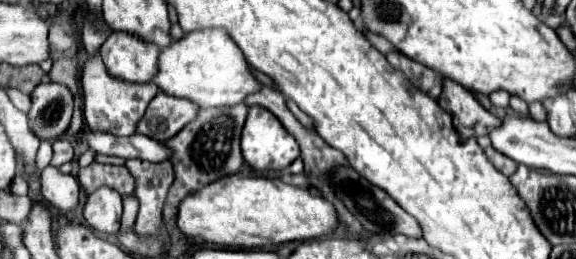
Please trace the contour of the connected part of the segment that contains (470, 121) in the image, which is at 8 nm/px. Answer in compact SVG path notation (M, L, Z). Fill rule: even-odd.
M449 78L443 80L443 94L437 102L443 110L451 114L455 130L465 138L489 134L493 128L501 124L499 116L485 110L471 90Z

